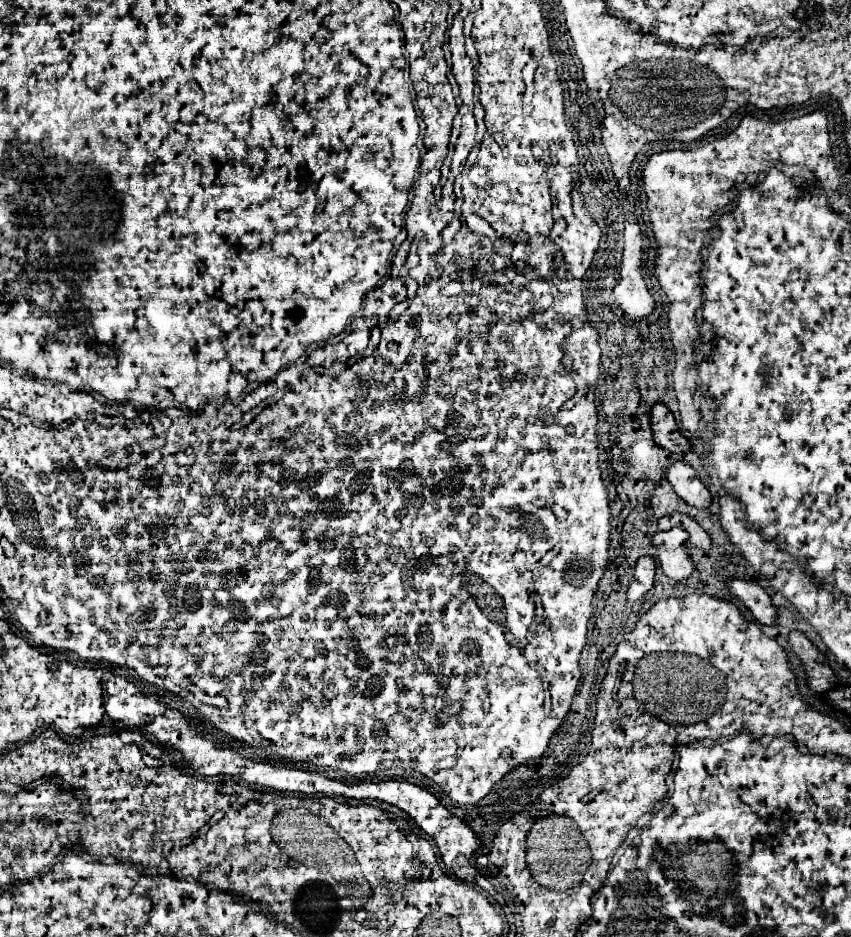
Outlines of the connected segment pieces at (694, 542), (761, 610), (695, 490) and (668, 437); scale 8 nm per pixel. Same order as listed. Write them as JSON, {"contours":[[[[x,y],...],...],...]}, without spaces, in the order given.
{"contours":[[[[675,512],[675,514],[669,514],[669,516],[659,518],[659,530],[669,530],[673,526],[681,526],[689,534],[687,548],[701,548],[703,546],[703,550],[707,550],[711,546],[709,534],[693,518],[689,518],[687,514]]],[[[729,578],[727,588],[733,596],[737,596],[747,606],[747,610],[753,614],[753,618],[757,622],[761,622],[761,624],[773,624],[775,622],[777,610],[771,604],[769,594],[761,586],[753,584],[753,582],[739,580],[739,578]]],[[[673,462],[665,468],[665,478],[677,492],[681,500],[685,500],[689,506],[695,508],[707,508],[711,504],[709,490],[701,484],[695,470],[685,462]]],[[[661,402],[653,404],[649,418],[651,418],[653,440],[657,446],[661,446],[669,452],[687,452],[689,450],[689,440],[685,436],[681,436],[681,432],[677,430],[675,418],[667,406],[663,406]]]]}

